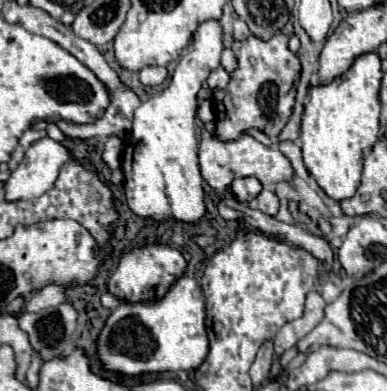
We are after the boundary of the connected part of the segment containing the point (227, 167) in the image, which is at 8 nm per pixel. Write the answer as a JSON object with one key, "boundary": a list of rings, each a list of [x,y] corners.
{"boundary":[[[201,130],[197,154],[199,154],[201,176],[215,194],[225,194],[229,190],[231,182],[235,178],[243,178],[243,176],[255,176],[263,186],[287,182],[293,178],[293,168],[291,168],[289,160],[279,150],[271,150],[271,148],[263,146],[249,134],[243,134],[241,138],[231,140],[231,142],[221,142],[215,136],[211,136],[207,130]]]}

